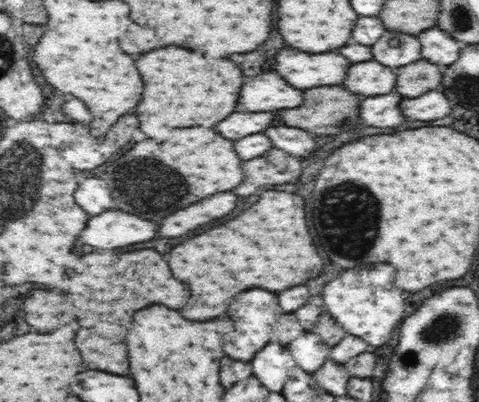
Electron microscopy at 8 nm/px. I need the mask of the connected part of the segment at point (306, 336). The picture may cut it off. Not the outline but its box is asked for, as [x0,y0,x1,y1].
[288,331,329,373]

